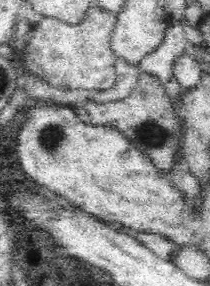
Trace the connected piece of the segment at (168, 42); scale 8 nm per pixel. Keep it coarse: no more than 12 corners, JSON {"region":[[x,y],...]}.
{"region":[[171,20],[163,42],[138,66],[167,84],[187,39]]}

